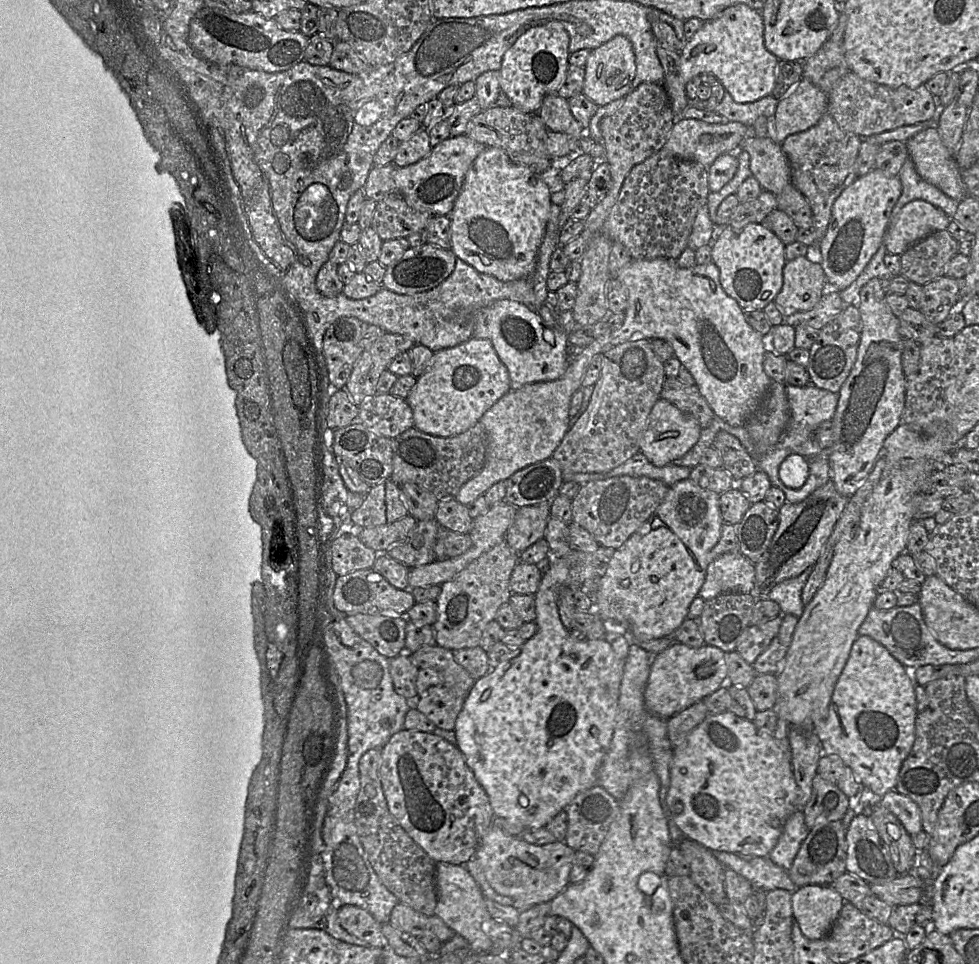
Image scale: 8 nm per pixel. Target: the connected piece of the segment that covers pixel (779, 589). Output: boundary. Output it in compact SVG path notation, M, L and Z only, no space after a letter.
M814 566L808 567L800 575L778 583L769 592L767 598L780 605L781 615L792 614L798 618L801 617L805 608L801 593L813 569Z

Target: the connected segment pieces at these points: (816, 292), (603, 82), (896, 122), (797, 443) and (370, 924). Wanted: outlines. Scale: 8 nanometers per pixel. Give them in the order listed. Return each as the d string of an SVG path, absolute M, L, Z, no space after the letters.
M799 256L787 261L783 269L783 286L774 299L786 319L797 312L808 311L821 299L829 289L821 263L812 262L805 256Z
M616 35L598 48L591 50L584 66L582 93L597 106L605 106L629 94L635 77L636 65L633 46L623 35Z
M853 72L841 76L827 95L827 111L839 127L862 138L930 120L935 115L938 99L925 84L915 89L891 88L860 78Z
M809 383L804 387L787 385L786 394L790 409L788 423L775 448L758 461L758 470L768 475L772 486L784 492L787 502L798 503L831 479L828 450L819 445L817 429L822 422L832 420L839 393Z
M343 905L337 912L340 926L350 935L368 943L374 948L387 946L387 940L381 931L382 924L364 909L354 905Z

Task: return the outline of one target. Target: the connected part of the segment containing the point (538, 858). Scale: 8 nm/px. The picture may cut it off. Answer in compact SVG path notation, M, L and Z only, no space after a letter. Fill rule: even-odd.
M490 825L474 858L490 886L498 894L511 898L518 910L525 910L538 904L550 903L568 887L574 853L563 841L533 845Z

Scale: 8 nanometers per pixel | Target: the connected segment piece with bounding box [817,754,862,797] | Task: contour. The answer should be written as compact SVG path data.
M822 754L818 762L817 774L848 797L855 796L862 787L851 768L836 755Z

